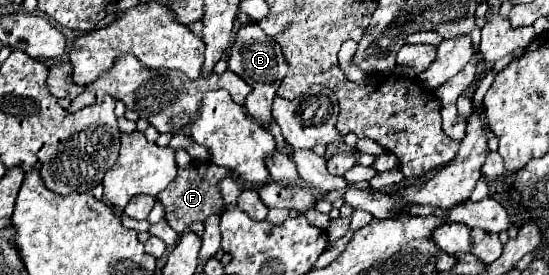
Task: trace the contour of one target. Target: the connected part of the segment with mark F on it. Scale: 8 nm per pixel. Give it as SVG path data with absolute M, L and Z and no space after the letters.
M194 161L190 163L188 169L178 169L176 179L168 185L168 189L164 189L158 199L162 201L162 205L166 207L166 221L170 223L172 229L176 229L176 233L186 233L188 225L194 221L204 223L204 219L212 213L220 213L224 207L222 203L222 195L218 191L218 181L228 177L232 173L228 173L228 169L220 169L218 165L212 165L210 161Z

